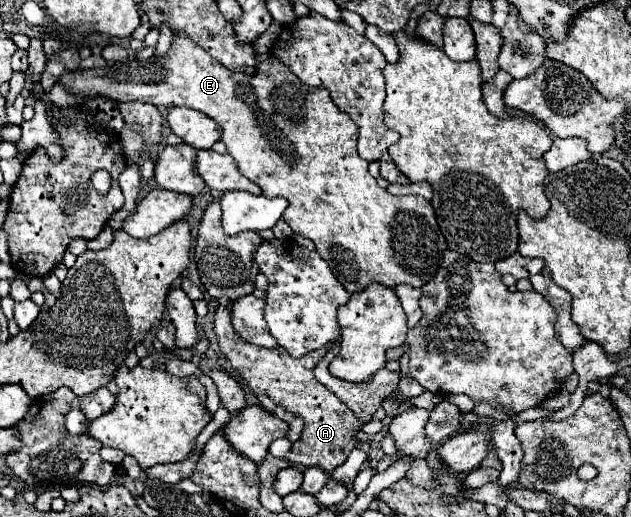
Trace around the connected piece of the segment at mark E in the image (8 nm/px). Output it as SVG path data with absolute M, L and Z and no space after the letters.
M175 33L171 49L163 57L151 57L147 61L131 61L117 67L99 67L89 71L69 71L59 79L69 91L93 95L109 95L113 101L143 101L157 107L191 107L215 119L223 125L223 143L229 155L237 161L239 171L263 189L265 197L285 197L291 205L283 213L289 227L309 237L317 253L329 263L339 283L357 293L369 283L377 281L387 287L399 283L411 287L423 287L433 279L441 267L443 251L447 249L445 237L439 231L435 211L431 203L417 195L395 197L387 189L381 189L367 171L367 161L357 155L357 125L351 117L333 105L329 91L311 89L301 83L289 69L273 59L271 53L257 55L255 73L233 73L221 63L213 61L195 41L183 33Z

